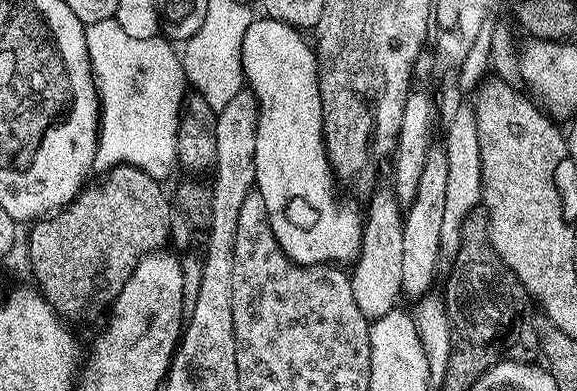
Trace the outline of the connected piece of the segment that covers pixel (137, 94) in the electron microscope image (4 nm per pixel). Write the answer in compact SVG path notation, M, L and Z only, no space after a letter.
M115 17L88 24L85 30L85 47L88 49L98 99L101 103L92 172L105 175L112 168L131 166L143 169L156 179L168 180L167 177L173 167L176 168L178 164L176 133L181 123L181 109L187 97L187 80L182 58L178 52L176 55L173 49L175 47L168 38L161 35L155 38L129 37Z

